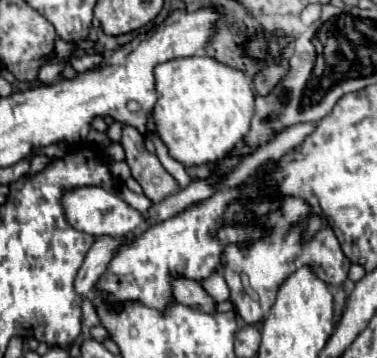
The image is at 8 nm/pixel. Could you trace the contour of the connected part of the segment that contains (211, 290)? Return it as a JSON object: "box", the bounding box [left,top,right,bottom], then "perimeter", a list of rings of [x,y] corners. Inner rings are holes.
{"box":[200,271,228,303],"perimeter":[[[214,271],[210,277],[202,279],[200,285],[204,287],[204,291],[216,301],[216,303],[222,303],[222,301],[228,301],[228,285],[222,277],[222,273]]]}

